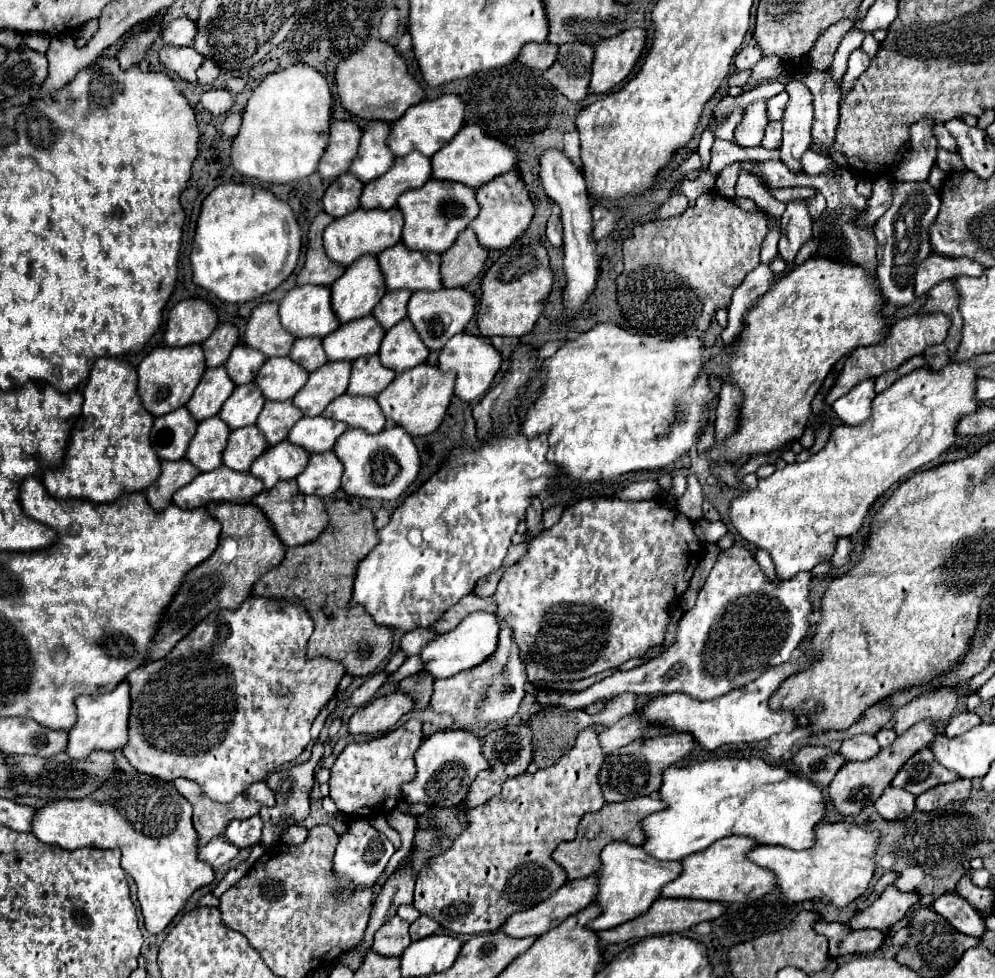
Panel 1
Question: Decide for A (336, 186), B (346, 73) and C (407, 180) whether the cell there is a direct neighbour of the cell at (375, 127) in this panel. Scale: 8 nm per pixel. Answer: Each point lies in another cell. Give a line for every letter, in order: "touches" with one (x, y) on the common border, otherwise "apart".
A: touches (355, 176)
B: touches (379, 120)
C: touches (383, 173)

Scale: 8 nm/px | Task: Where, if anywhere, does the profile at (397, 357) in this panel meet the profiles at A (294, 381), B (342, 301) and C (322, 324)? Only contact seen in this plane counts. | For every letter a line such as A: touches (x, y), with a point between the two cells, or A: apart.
A: apart
B: apart
C: apart

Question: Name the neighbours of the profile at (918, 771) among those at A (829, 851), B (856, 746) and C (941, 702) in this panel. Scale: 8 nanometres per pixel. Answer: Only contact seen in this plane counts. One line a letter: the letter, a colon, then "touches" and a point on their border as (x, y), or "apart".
A: apart
B: apart
C: apart

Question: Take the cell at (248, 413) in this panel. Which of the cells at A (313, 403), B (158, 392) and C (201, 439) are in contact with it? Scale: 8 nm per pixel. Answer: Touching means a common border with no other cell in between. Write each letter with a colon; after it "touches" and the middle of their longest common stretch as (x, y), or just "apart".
A: apart
B: apart
C: touches (224, 422)

